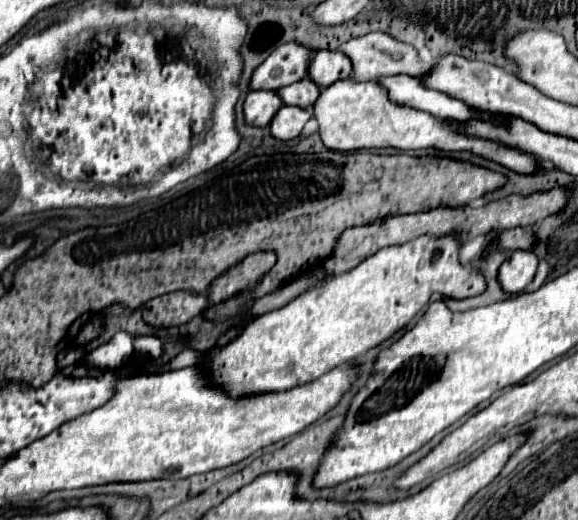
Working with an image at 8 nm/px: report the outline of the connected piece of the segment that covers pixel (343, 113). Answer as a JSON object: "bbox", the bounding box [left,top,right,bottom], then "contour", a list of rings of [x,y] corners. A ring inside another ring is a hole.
{"bbox":[313,80,537,172],"contour":[[[337,80],[335,84],[321,88],[319,98],[313,104],[313,118],[319,122],[319,134],[327,148],[337,152],[353,152],[361,148],[399,148],[399,150],[419,150],[419,148],[441,148],[445,152],[471,150],[473,154],[485,156],[493,162],[499,162],[515,172],[533,172],[537,160],[521,150],[501,146],[495,142],[485,142],[479,138],[469,138],[439,118],[419,112],[409,106],[395,104],[387,98],[387,92],[379,84],[353,84],[353,80]]]}

